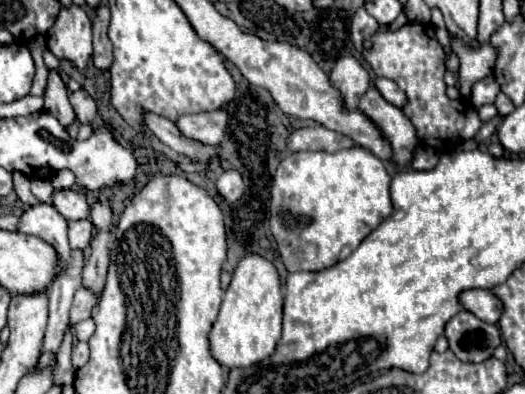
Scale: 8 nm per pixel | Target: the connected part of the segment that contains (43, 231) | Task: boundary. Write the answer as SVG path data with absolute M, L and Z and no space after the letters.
M39 204L31 206L23 212L19 218L19 232L37 236L51 244L57 252L57 264L63 266L69 260L69 240L67 240L67 220L51 206L51 204Z

